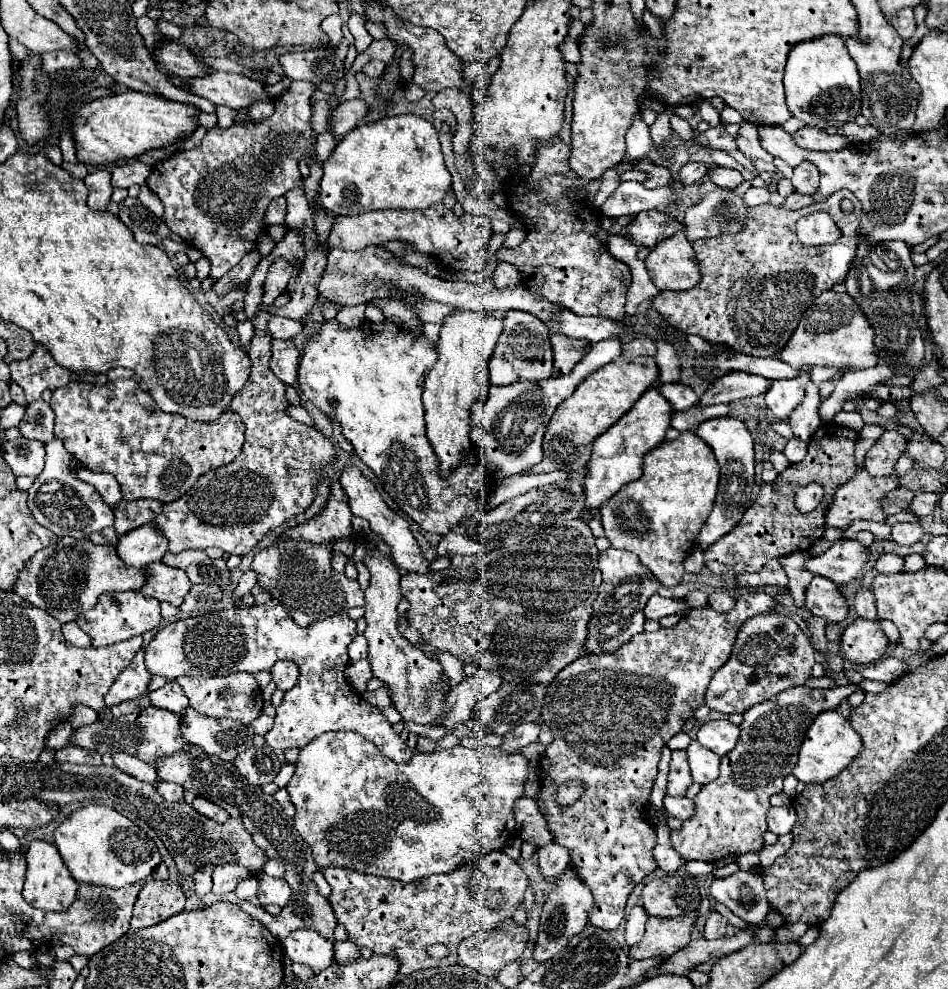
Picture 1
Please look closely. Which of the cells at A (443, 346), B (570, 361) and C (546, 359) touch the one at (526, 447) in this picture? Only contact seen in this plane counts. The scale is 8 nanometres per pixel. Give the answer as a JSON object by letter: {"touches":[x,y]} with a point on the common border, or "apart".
{"A":{"touches":[472,415]},"B":{"touches":[574,366]},"C":{"touches":[519,380]}}

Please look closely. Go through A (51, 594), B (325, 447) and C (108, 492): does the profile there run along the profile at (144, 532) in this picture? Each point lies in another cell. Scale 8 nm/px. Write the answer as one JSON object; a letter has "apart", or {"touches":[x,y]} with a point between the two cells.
{"A":{"touches":[124,561]},"B":{"touches":[162,534]},"C":"apart"}

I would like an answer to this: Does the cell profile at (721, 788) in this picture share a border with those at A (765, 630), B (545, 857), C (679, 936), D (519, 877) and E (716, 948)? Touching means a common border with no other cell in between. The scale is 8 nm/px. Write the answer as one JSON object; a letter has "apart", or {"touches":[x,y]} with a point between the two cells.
{"A":{"touches":[772,697]},"B":"apart","C":"apart","D":"apart","E":"apart"}

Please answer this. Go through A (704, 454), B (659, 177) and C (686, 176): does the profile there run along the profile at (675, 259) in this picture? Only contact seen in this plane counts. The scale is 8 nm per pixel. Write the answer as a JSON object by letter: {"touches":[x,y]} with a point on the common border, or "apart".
{"A":"apart","B":"apart","C":"apart"}

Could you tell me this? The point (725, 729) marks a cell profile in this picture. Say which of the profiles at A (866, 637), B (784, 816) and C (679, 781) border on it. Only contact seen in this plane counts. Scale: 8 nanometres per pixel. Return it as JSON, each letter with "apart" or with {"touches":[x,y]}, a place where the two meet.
{"A":"apart","B":"apart","C":"apart"}

